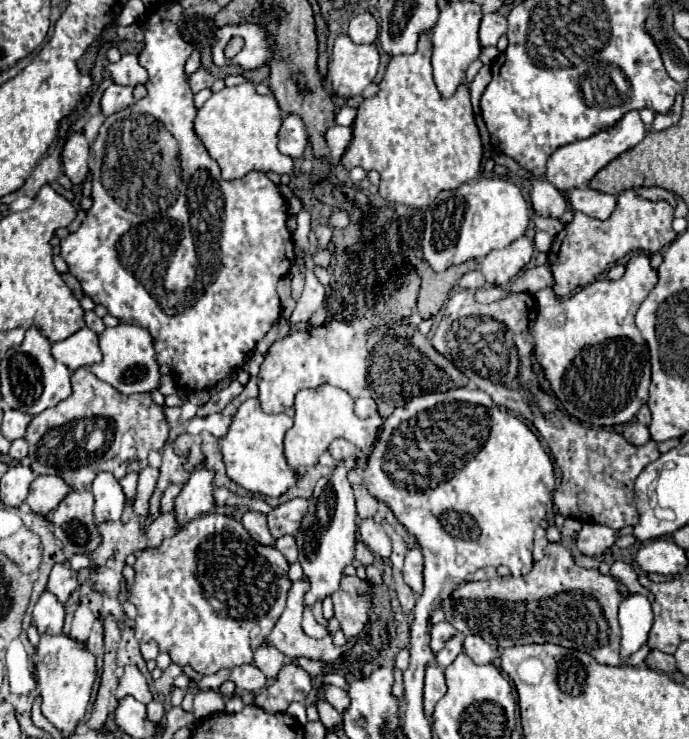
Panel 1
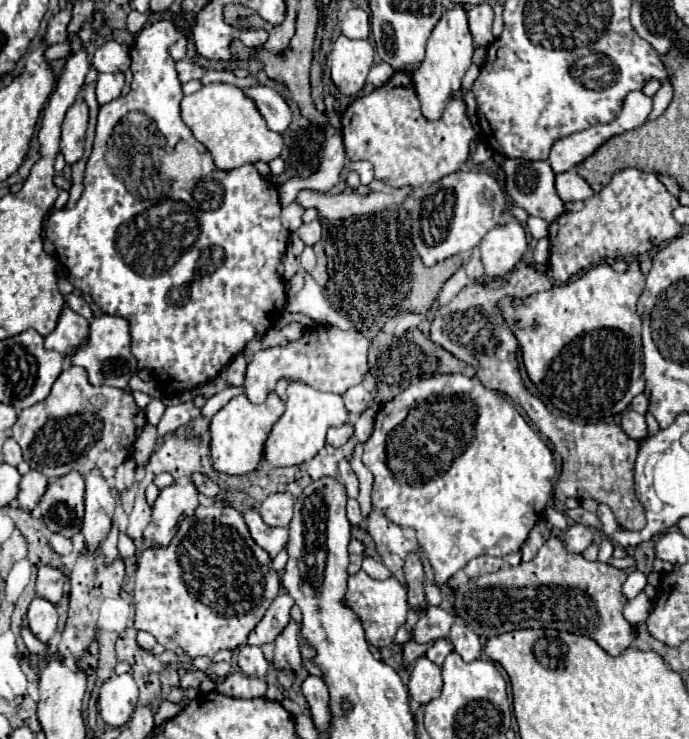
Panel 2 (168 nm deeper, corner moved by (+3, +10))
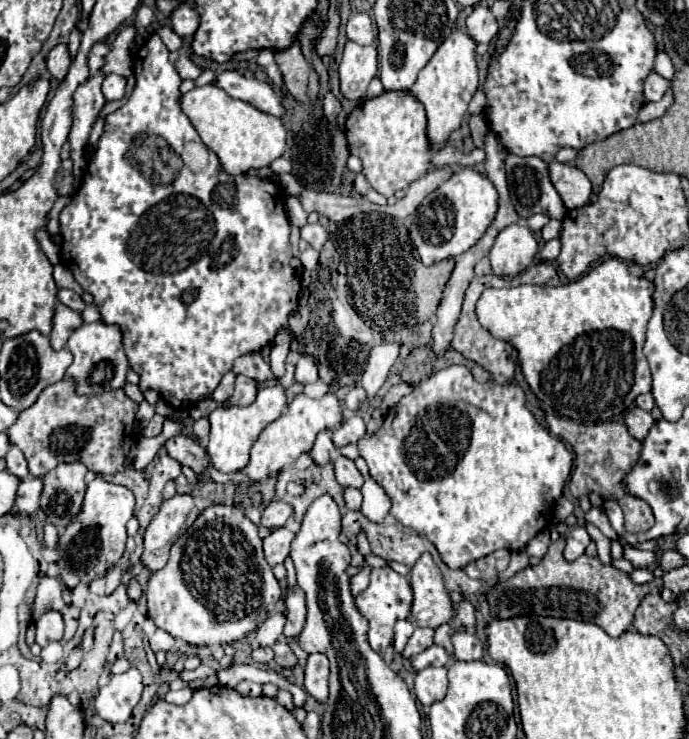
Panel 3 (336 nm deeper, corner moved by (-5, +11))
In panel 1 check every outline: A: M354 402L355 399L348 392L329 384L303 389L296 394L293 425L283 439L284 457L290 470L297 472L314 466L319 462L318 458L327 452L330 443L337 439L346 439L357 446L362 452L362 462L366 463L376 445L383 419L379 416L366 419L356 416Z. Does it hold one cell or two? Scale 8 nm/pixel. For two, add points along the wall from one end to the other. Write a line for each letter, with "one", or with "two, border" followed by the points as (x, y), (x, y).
A: one

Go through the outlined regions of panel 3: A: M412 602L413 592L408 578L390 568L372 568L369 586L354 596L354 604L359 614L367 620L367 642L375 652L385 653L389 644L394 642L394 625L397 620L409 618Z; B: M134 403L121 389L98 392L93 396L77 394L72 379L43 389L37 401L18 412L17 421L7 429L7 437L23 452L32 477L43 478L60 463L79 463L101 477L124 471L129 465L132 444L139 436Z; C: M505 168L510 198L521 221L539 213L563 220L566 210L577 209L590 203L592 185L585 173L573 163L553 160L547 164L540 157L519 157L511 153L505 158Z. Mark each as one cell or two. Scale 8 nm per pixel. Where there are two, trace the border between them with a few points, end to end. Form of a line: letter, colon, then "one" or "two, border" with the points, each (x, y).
A: one
B: one
C: two, border (548, 164), (547, 170), (550, 182), (561, 197), (566, 209)

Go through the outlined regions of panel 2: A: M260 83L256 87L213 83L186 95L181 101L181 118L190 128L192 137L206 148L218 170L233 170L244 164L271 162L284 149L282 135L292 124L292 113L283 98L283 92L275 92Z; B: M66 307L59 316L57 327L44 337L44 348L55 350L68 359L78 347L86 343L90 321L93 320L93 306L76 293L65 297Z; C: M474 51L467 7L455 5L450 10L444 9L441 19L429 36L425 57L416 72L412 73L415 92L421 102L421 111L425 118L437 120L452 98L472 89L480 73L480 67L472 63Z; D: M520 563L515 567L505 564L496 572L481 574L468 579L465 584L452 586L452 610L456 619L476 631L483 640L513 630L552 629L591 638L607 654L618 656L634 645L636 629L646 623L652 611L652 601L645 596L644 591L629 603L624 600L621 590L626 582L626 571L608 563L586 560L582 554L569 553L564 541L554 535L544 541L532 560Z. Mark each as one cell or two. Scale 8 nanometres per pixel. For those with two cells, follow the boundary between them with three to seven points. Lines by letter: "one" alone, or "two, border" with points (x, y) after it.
A: two, border (242, 88), (253, 101), (266, 125), (272, 131), (276, 131), (281, 135)
B: two, border (66, 307), (76, 311), (89, 321)
C: two, border (471, 62), (461, 78), (461, 93)
D: two, border (626, 603), (621, 613), (636, 628)

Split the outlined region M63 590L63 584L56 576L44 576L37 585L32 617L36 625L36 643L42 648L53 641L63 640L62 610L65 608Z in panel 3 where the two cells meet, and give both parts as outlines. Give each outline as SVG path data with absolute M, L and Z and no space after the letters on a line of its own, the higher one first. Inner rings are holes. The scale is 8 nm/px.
M44 576L40 579L32 607L34 621L39 620L41 615L47 611L62 612L64 610L63 590L63 584L56 576Z
M47 611L41 615L39 620L34 621L36 625L36 643L44 648L53 641L62 641L64 636L64 619L62 612Z

